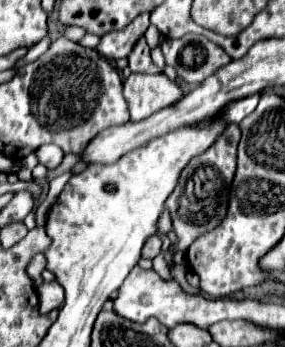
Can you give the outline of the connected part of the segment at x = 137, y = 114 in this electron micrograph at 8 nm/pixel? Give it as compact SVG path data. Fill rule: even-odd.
M132 73L124 79L124 99L130 107L130 121L142 121L152 113L178 103L184 97L182 87L162 75Z

